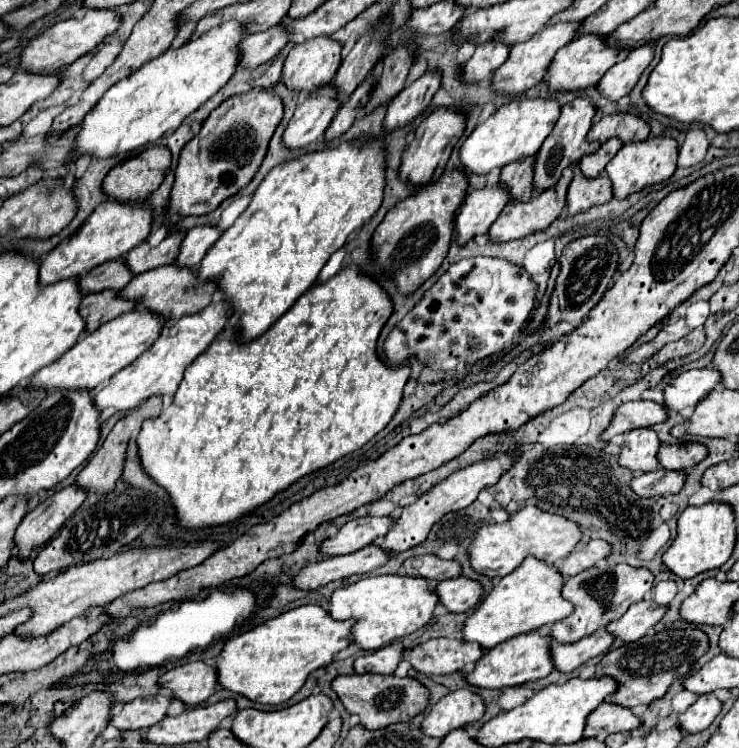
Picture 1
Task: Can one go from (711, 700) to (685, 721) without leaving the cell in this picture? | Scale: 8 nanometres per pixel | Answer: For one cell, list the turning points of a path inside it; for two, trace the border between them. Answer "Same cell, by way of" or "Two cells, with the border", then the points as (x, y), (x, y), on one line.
Same cell, by way of (707, 718)

